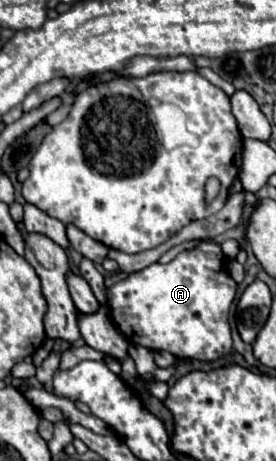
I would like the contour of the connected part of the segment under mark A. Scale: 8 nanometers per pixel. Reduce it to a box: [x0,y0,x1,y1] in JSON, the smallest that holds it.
[107,242,237,362]

